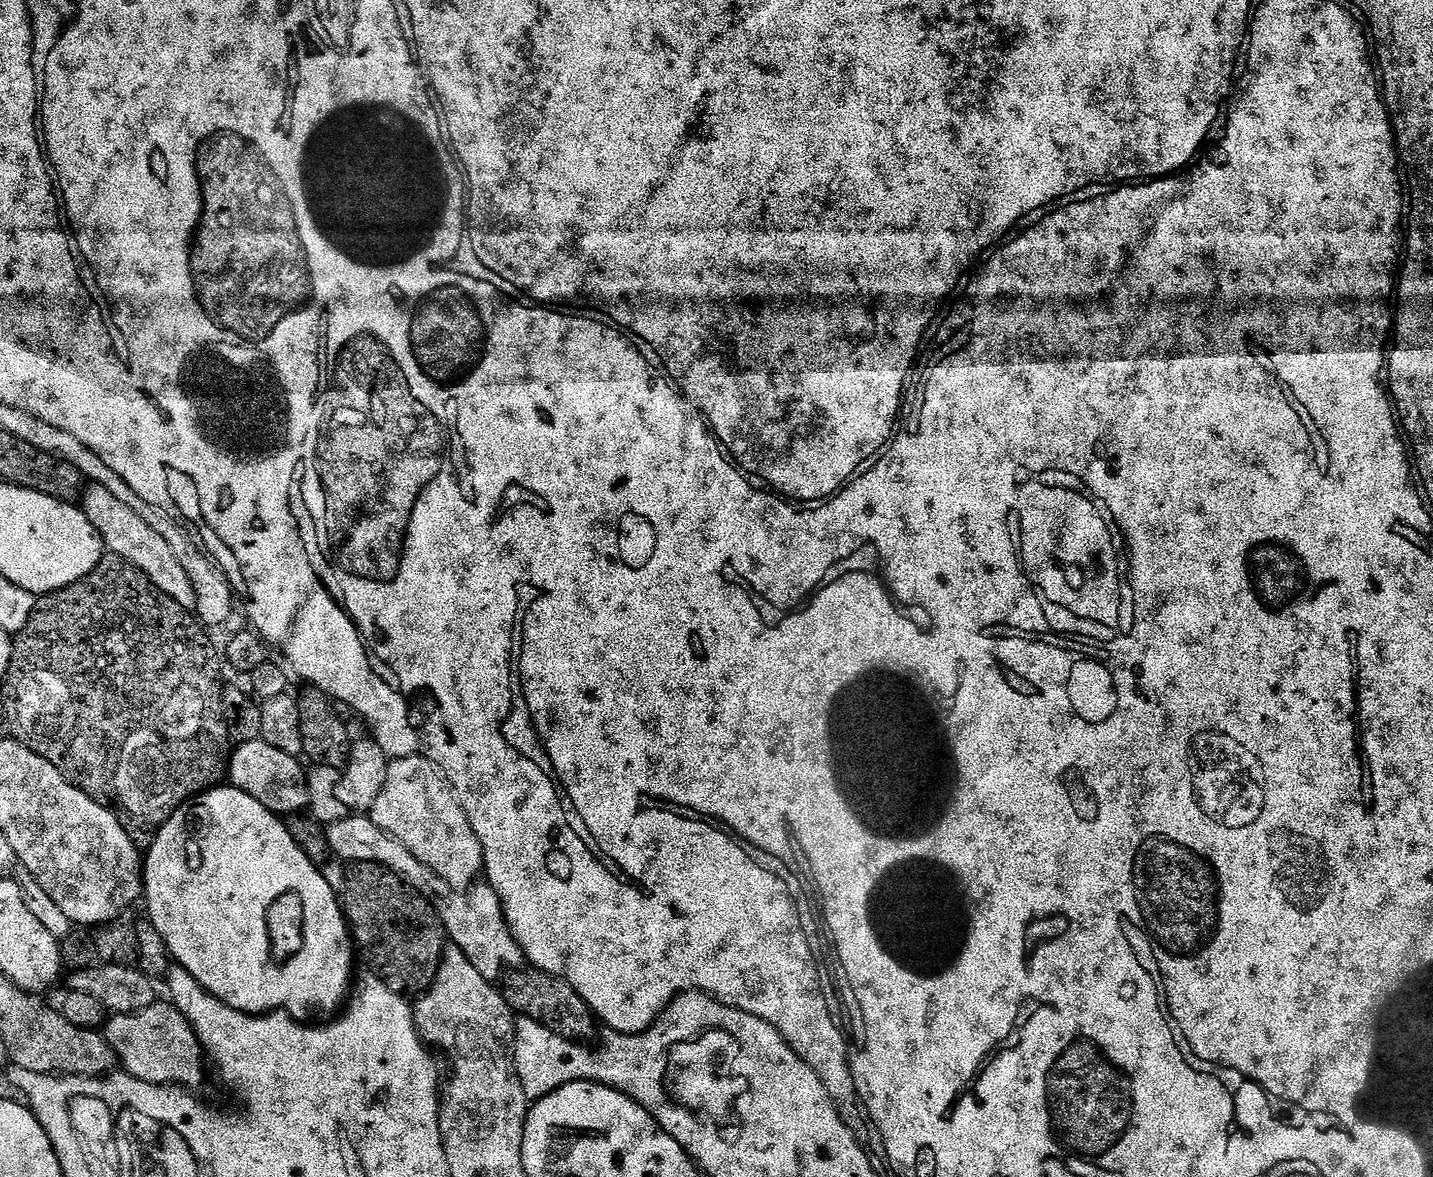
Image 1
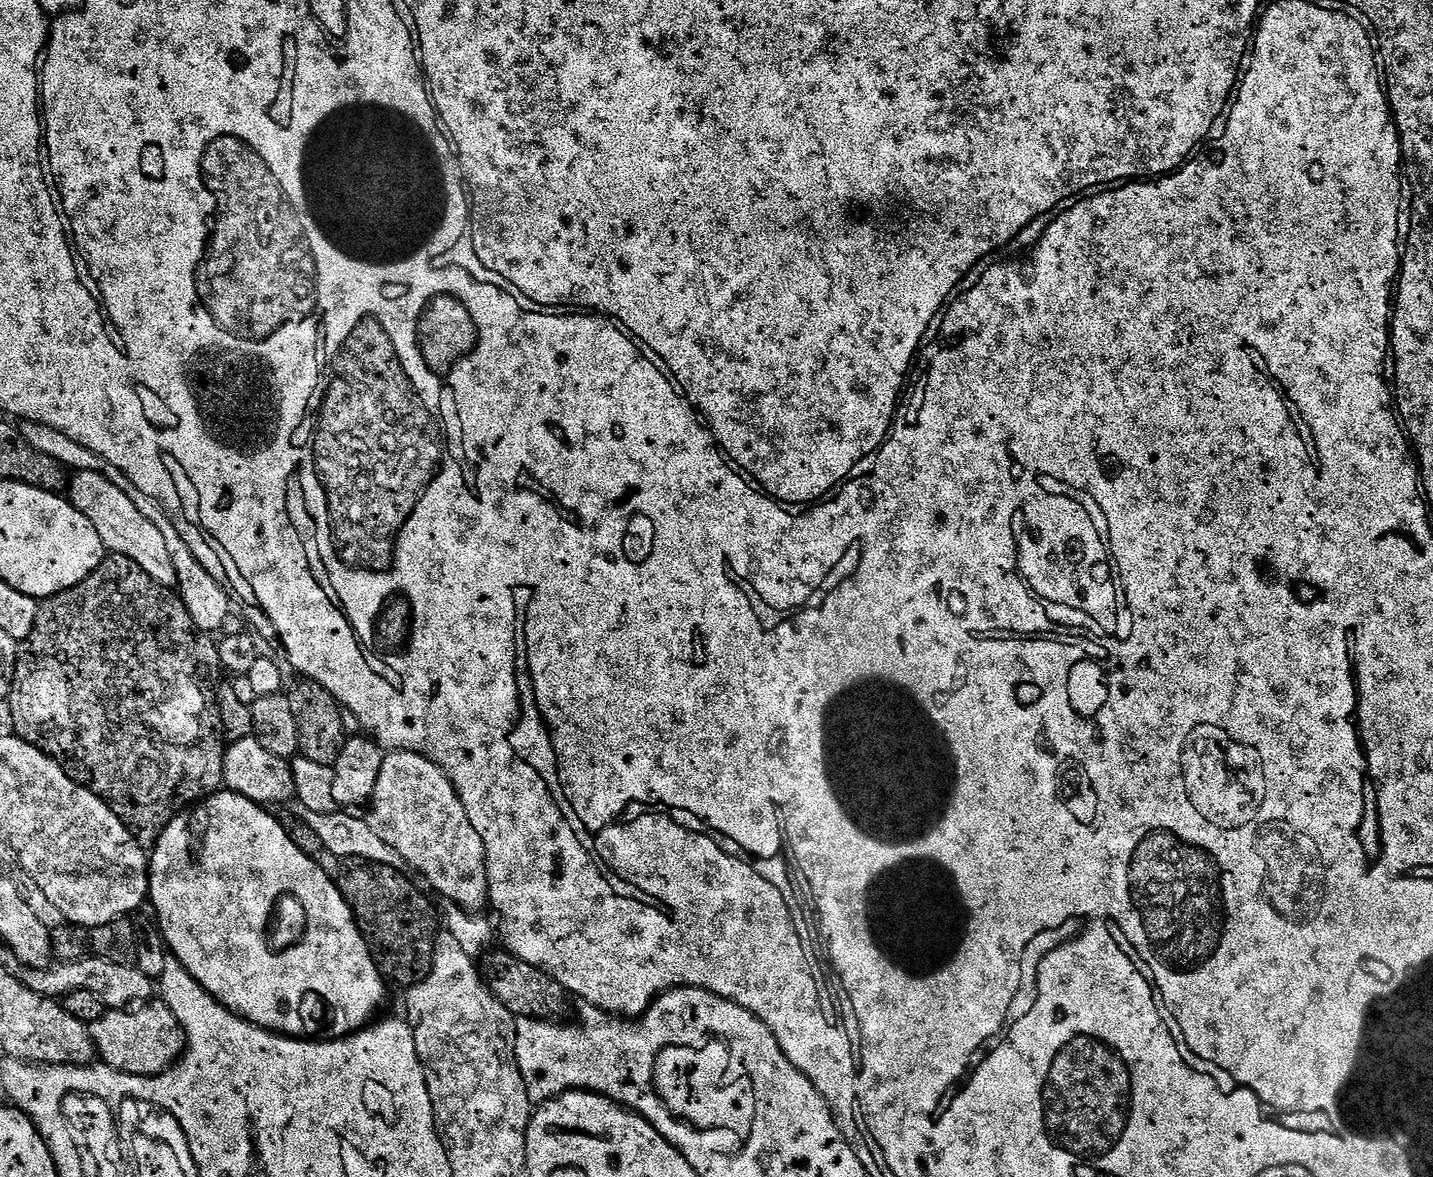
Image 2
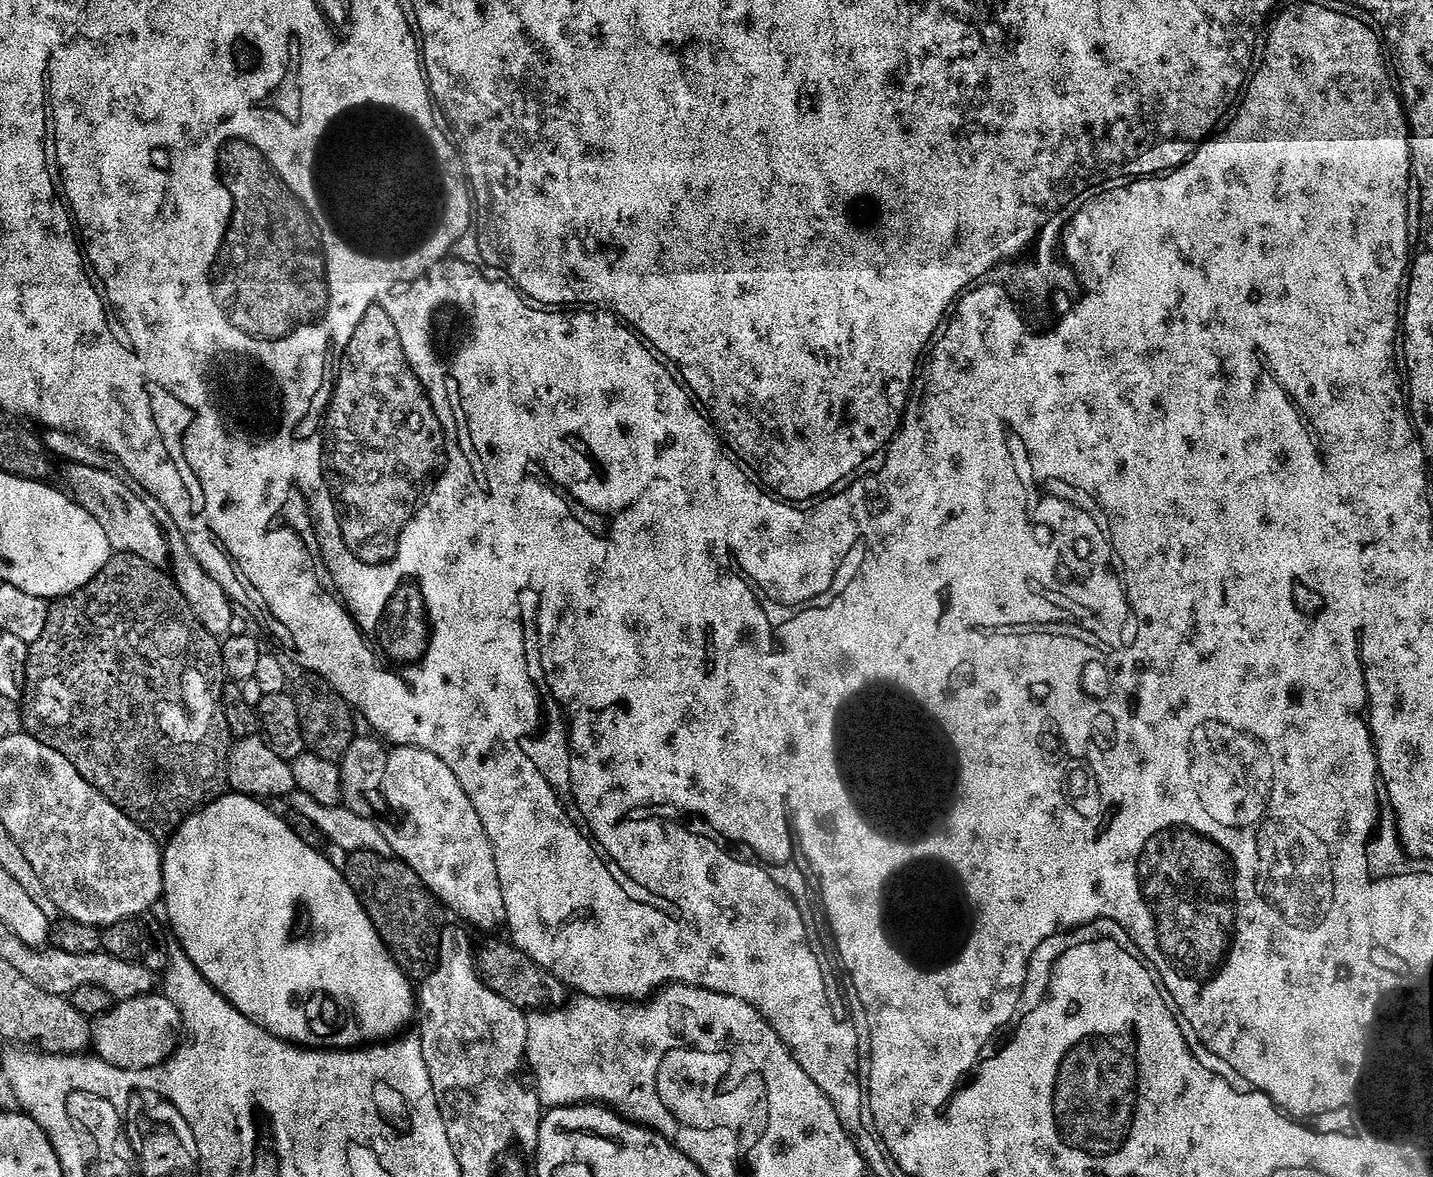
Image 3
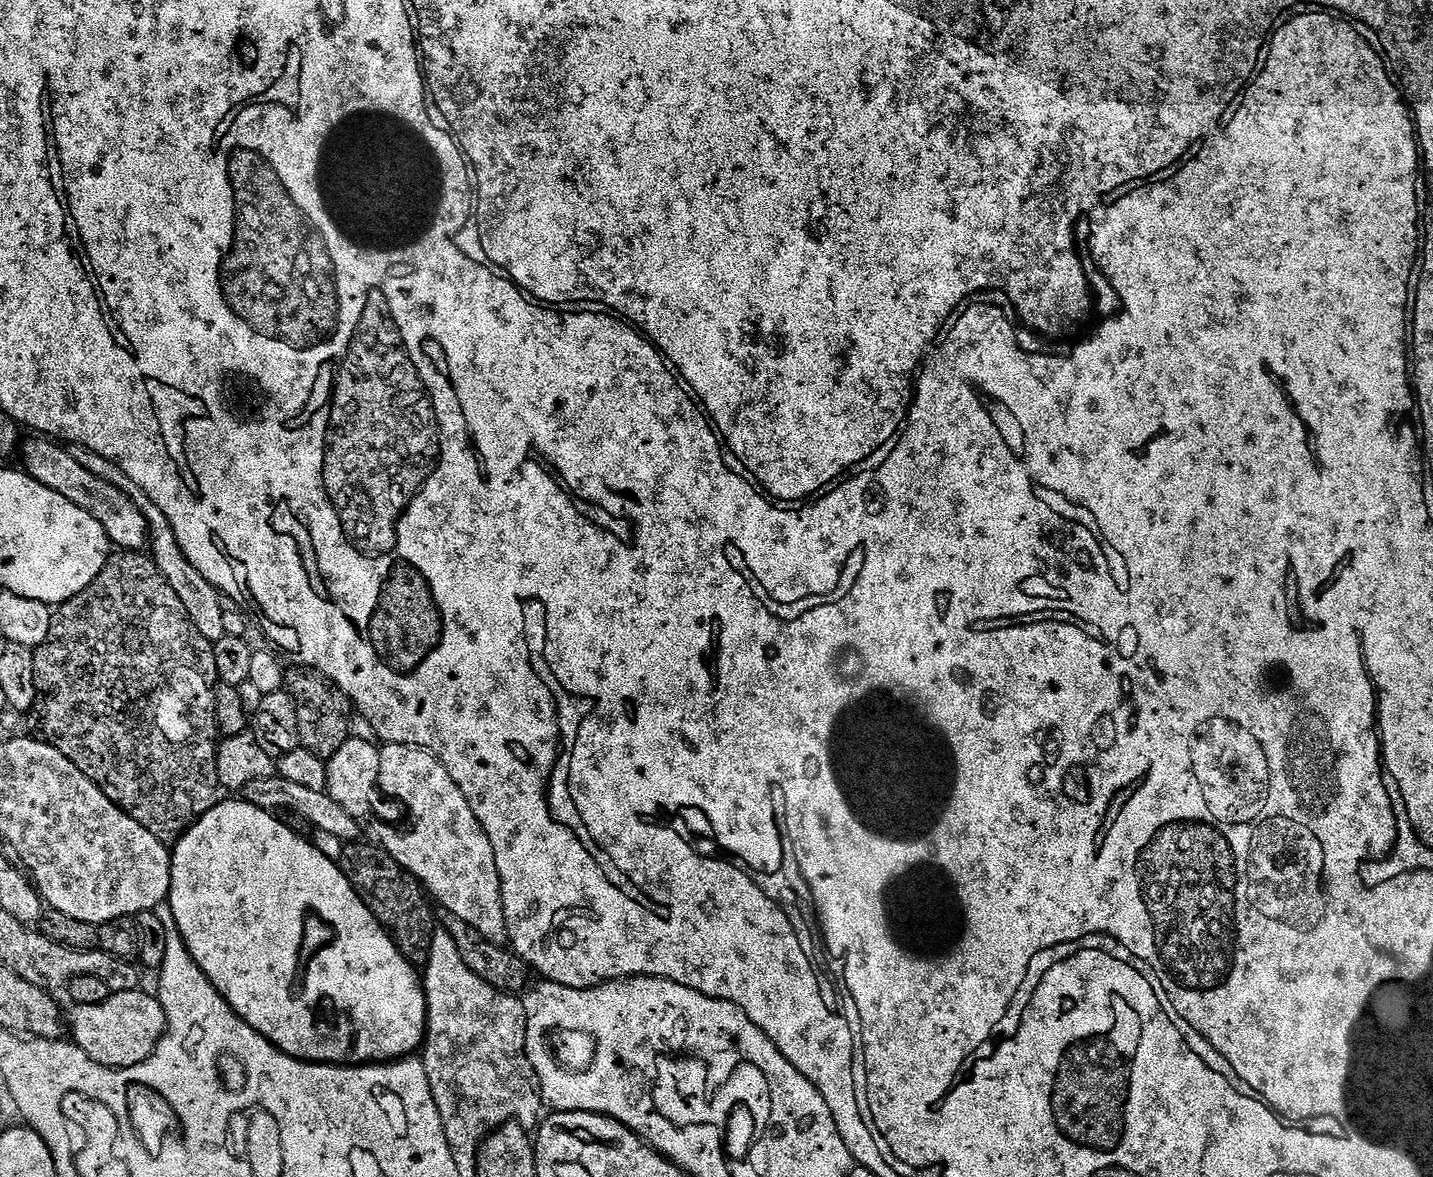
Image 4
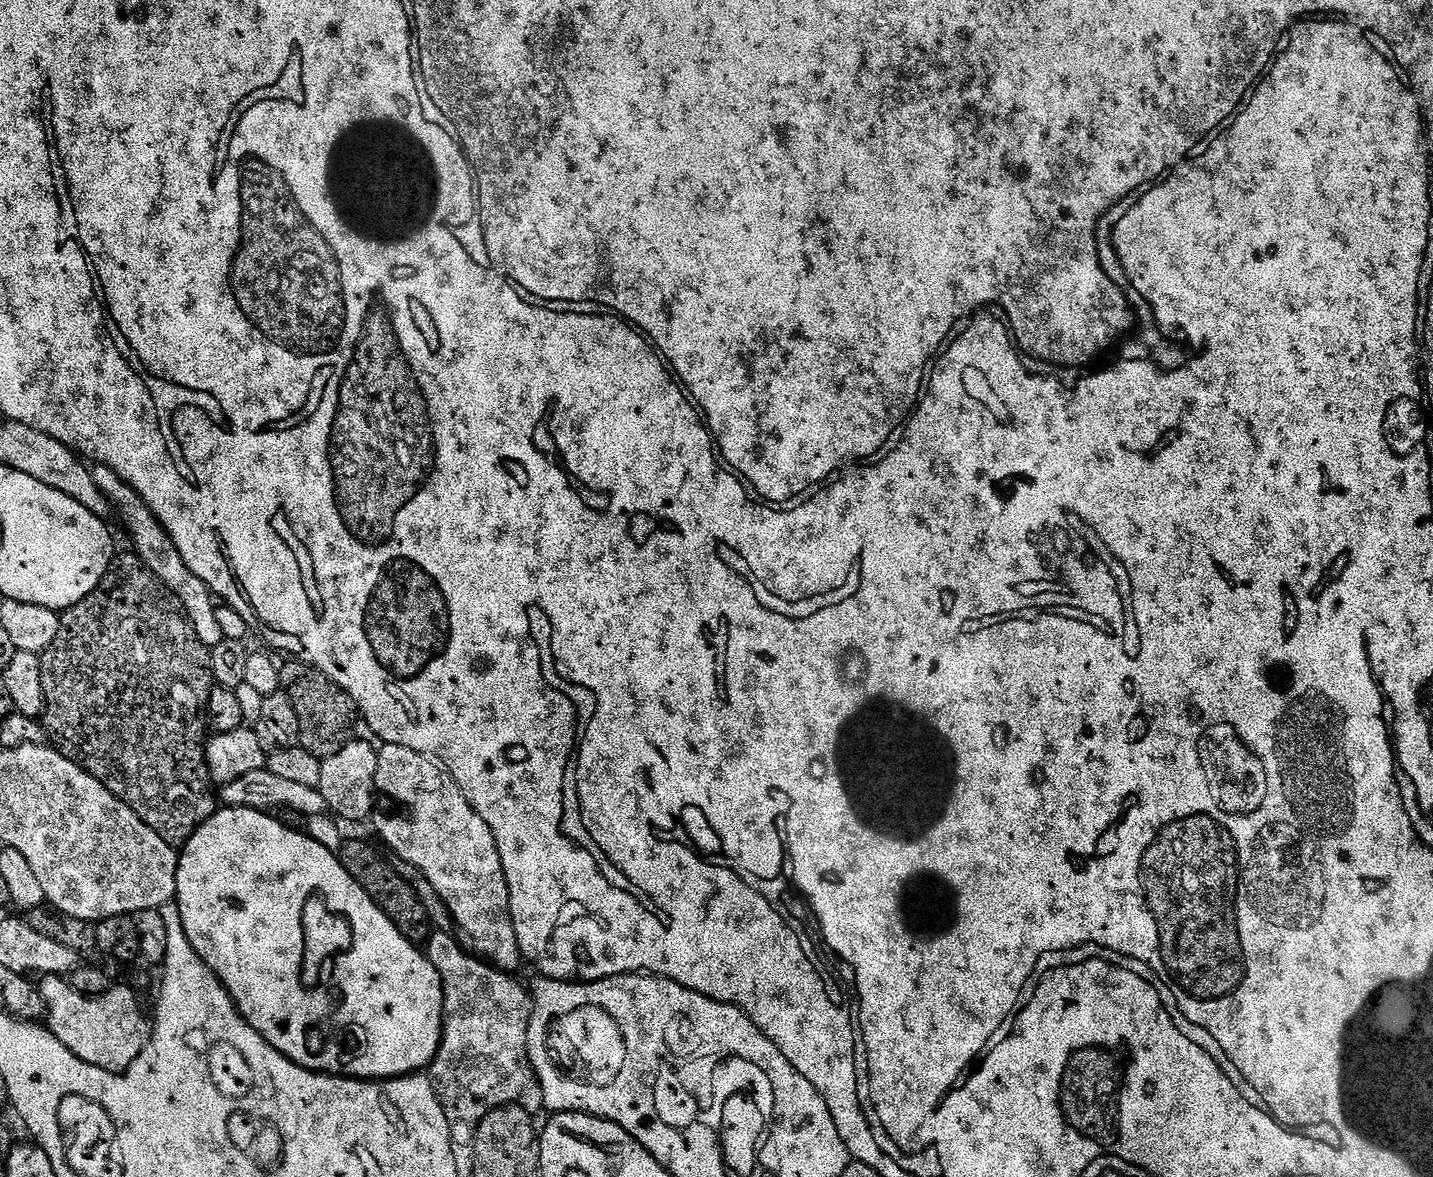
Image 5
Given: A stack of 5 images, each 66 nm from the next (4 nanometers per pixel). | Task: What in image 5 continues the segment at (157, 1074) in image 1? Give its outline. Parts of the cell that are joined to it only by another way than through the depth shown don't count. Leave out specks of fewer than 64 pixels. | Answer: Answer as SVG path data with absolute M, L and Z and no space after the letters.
M45 976L38 984L46 1009L46 1027L82 1062L107 1072L123 1072L146 1050L153 1021L140 1016L140 1000L132 988L113 986L101 996L84 996L63 976Z

